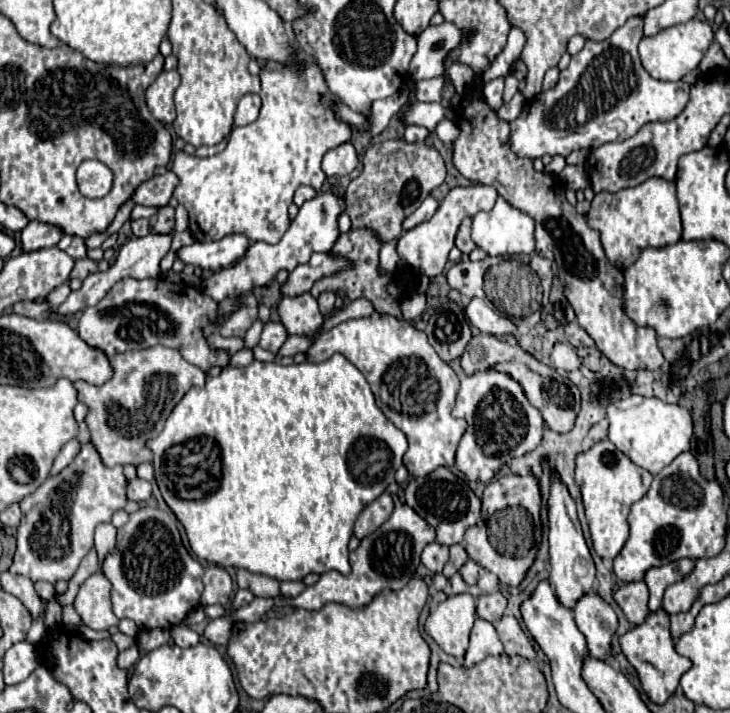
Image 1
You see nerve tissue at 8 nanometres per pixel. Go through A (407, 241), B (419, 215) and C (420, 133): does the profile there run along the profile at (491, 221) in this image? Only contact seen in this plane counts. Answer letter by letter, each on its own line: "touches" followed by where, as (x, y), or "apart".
A: touches (486, 210)
B: apart
C: apart

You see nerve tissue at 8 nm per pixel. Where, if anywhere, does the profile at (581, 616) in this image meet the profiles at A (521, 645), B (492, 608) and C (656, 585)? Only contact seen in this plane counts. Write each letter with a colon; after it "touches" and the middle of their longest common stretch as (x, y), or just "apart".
A: apart
B: apart
C: apart

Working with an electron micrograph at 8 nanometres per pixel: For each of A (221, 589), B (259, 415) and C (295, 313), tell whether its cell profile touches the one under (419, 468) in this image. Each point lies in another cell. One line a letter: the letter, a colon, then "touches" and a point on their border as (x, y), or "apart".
A: apart
B: touches (372, 395)
C: touches (317, 335)

